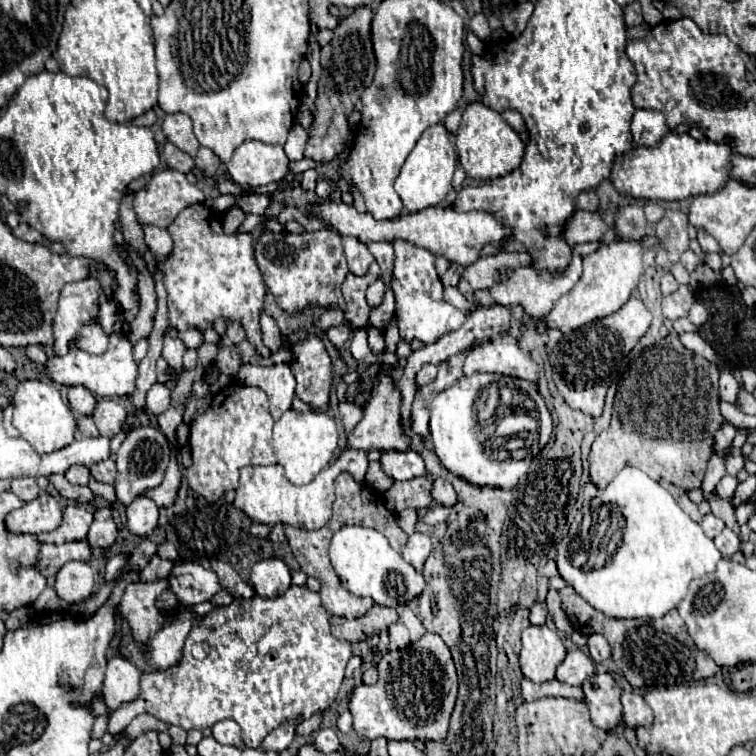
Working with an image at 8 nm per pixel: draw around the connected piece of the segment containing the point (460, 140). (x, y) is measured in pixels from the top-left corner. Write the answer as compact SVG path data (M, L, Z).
M472 102L464 110L460 128L456 132L456 148L466 174L476 180L494 180L506 176L518 168L524 158L524 142L520 136L502 120L500 112L484 106L482 102Z

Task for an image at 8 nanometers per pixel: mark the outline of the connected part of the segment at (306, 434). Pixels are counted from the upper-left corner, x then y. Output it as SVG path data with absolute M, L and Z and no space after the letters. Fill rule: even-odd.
M288 410L280 420L274 422L272 448L278 458L278 464L284 468L286 478L292 484L308 484L316 478L322 468L328 468L328 462L338 446L338 430L336 422L324 412L296 412Z

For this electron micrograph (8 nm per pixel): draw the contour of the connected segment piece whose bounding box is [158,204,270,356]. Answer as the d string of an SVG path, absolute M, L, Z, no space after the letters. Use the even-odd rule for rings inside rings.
M194 204L194 206L188 206L188 208L184 208L180 214L178 214L178 218L168 226L168 232L170 232L170 236L174 238L174 252L172 252L172 256L168 258L168 260L164 260L164 262L160 262L158 264L158 268L162 270L162 274L164 274L164 284L166 284L166 290L168 290L168 310L170 310L170 326L172 328L176 328L176 330L188 330L188 328L198 328L198 330L206 330L206 328L212 328L212 324L214 324L214 320L216 318L226 318L226 322L240 322L242 326L244 326L244 330L246 330L246 338L258 348L258 352L262 354L262 356L270 356L270 350L262 344L262 332L260 332L260 324L258 324L258 320L260 320L260 312L262 312L262 302L264 302L264 280L262 280L262 276L260 276L260 270L256 268L256 262L254 262L254 248L252 248L252 236L250 234L230 234L230 236L226 236L224 232L222 232L222 216L218 214L218 212L212 212L212 210L208 210L204 204Z

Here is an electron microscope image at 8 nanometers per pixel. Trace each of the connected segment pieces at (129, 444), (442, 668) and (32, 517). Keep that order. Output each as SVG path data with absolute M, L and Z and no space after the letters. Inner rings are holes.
M152 426L132 428L132 432L126 436L126 440L122 442L116 454L118 476L114 486L116 486L116 498L122 506L128 506L140 494L160 486L160 482L164 480L164 470L168 466L168 454L170 454L170 444L158 428L152 428Z
M424 634L414 644L400 648L400 650L388 650L380 662L378 662L378 682L372 686L360 684L356 686L352 698L350 698L350 712L354 716L354 728L360 738L376 740L420 740L420 742L442 742L448 732L450 714L454 710L458 692L458 676L456 668L450 656L448 646L438 634Z
M42 494L22 508L6 514L6 530L14 534L42 534L60 526L62 506L50 494Z

